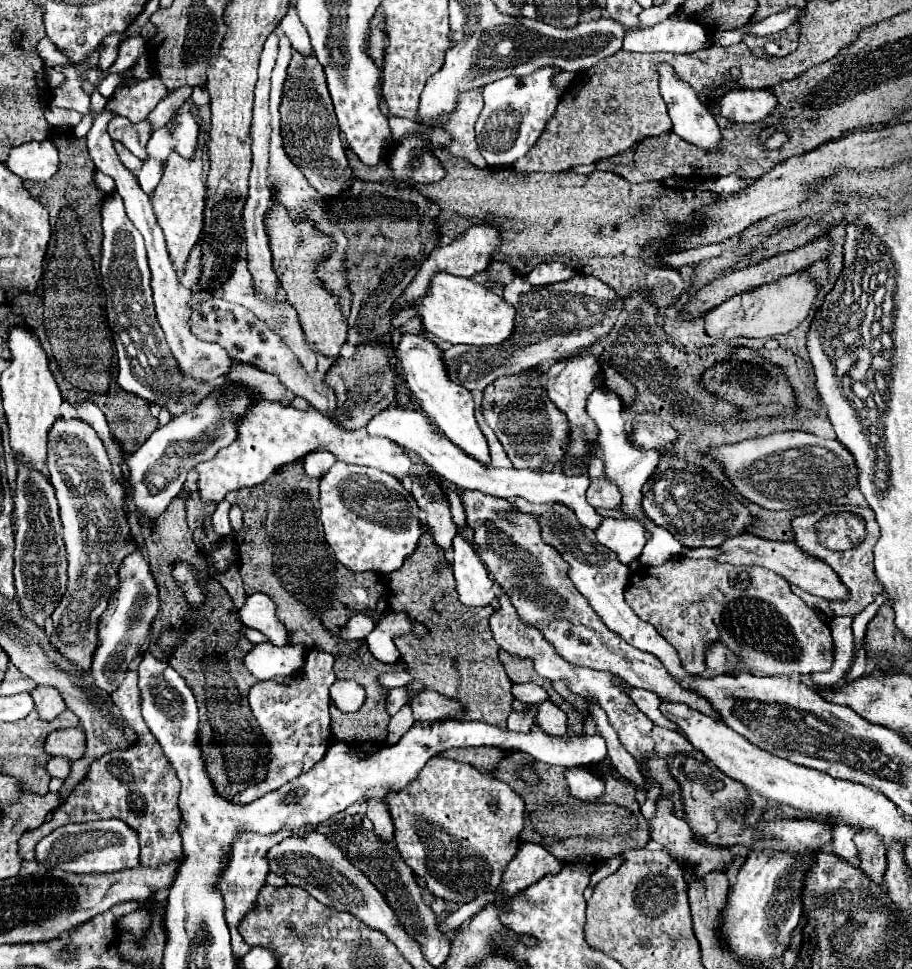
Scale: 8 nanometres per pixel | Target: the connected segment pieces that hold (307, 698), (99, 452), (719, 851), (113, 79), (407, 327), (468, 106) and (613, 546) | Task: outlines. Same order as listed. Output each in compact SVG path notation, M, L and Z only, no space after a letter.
M311 649L307 655L307 665L303 675L293 679L289 685L279 685L275 681L259 681L253 685L249 693L249 707L269 741L269 765L267 765L267 779L259 785L245 789L239 795L239 803L253 803L267 795L267 791L275 791L289 783L291 779L299 777L301 773L309 771L319 759L323 759L329 747L329 687L335 681L333 663L335 655L325 651Z
M59 419L51 431L49 431L49 481L55 487L55 495L59 501L59 515L63 521L63 539L67 547L67 561L69 561L69 581L67 591L59 603L59 607L53 611L53 635L51 643L57 647L59 653L63 653L67 659L75 661L85 671L91 669L91 655L97 647L97 623L107 609L107 603L111 595L119 587L119 563L135 551L131 543L127 541L127 535L131 535L127 509L123 507L123 485L115 483L111 461L107 457L107 451L103 447L103 441L97 437L97 433L79 419Z
M661 797L659 803L657 803L657 815L655 815L655 819L653 819L651 837L653 837L653 841L661 843L671 855L675 855L675 857L683 863L685 869L691 867L691 869L693 869L697 875L701 875L701 877L707 875L707 873L713 871L713 869L727 869L727 863L725 863L725 861L731 863L731 861L739 859L739 853L735 853L735 851L729 849L729 847L713 847L713 845L699 843L699 841L691 835L689 825L687 825L683 819L677 819L677 817L673 815L673 807L671 807L669 799L665 799L665 797Z
M129 69L126 70L124 73L118 75L118 74L110 74L106 78L103 79L103 81L100 83L100 85L97 87L98 91L105 97L110 98L115 89L116 86L120 83L122 77L124 75L128 75L130 73Z
M415 315L413 319L409 319L407 323L403 323L397 331L399 335L405 335L405 333L417 333L417 335L425 335L423 331L423 323L419 323L419 315Z
M479 89L461 93L457 111L451 113L447 123L443 125L443 129L453 135L453 143L447 149L457 157L467 159L475 167L487 167L483 155L477 149L475 129L473 129L475 121L479 119L481 109L483 109L483 97Z
M603 519L601 527L595 533L597 533L597 541L609 547L623 565L631 565L633 561L639 561L639 555L645 547L645 529L635 519Z

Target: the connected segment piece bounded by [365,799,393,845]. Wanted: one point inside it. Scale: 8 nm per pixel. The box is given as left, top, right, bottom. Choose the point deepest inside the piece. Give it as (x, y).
(377, 812)

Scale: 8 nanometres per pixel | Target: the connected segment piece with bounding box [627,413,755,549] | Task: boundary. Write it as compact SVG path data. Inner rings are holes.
M643 413L643 417L633 423L627 439L637 449L655 449L659 453L659 465L655 473L641 487L641 505L645 515L655 525L675 535L683 547L721 547L725 539L747 533L749 527L755 525L751 511L737 499L733 491L725 491L709 471L705 471L701 465L689 463L673 451L673 443L679 439L679 433L669 423L663 423L653 413Z

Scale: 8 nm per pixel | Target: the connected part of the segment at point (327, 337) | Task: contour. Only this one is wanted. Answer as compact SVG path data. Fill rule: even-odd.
M277 201L265 213L265 231L269 237L269 249L273 253L273 269L281 281L281 287L287 293L289 303L299 315L307 343L313 347L313 351L321 355L339 357L339 351L347 339L347 321L341 313L339 297L329 293L315 273L317 265L333 253L337 245L335 239L331 235L321 233L305 217L301 221L295 221L289 211Z

